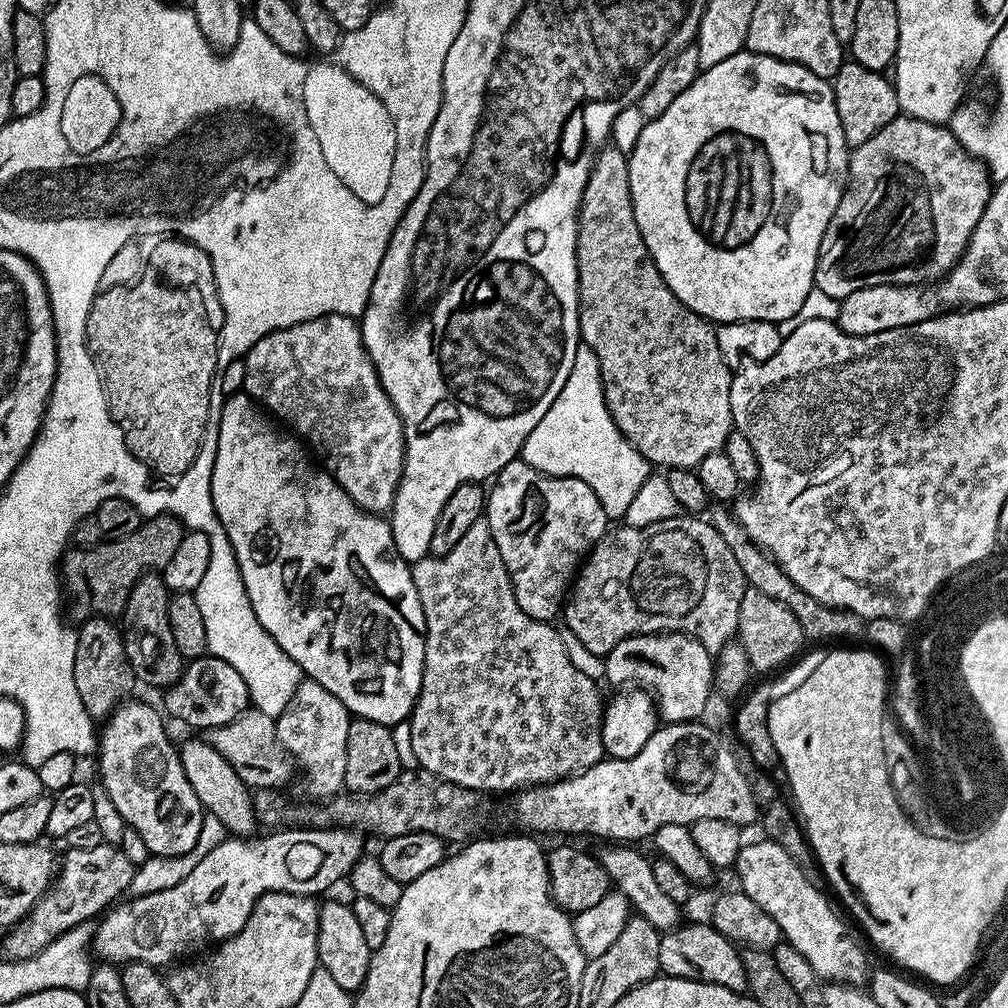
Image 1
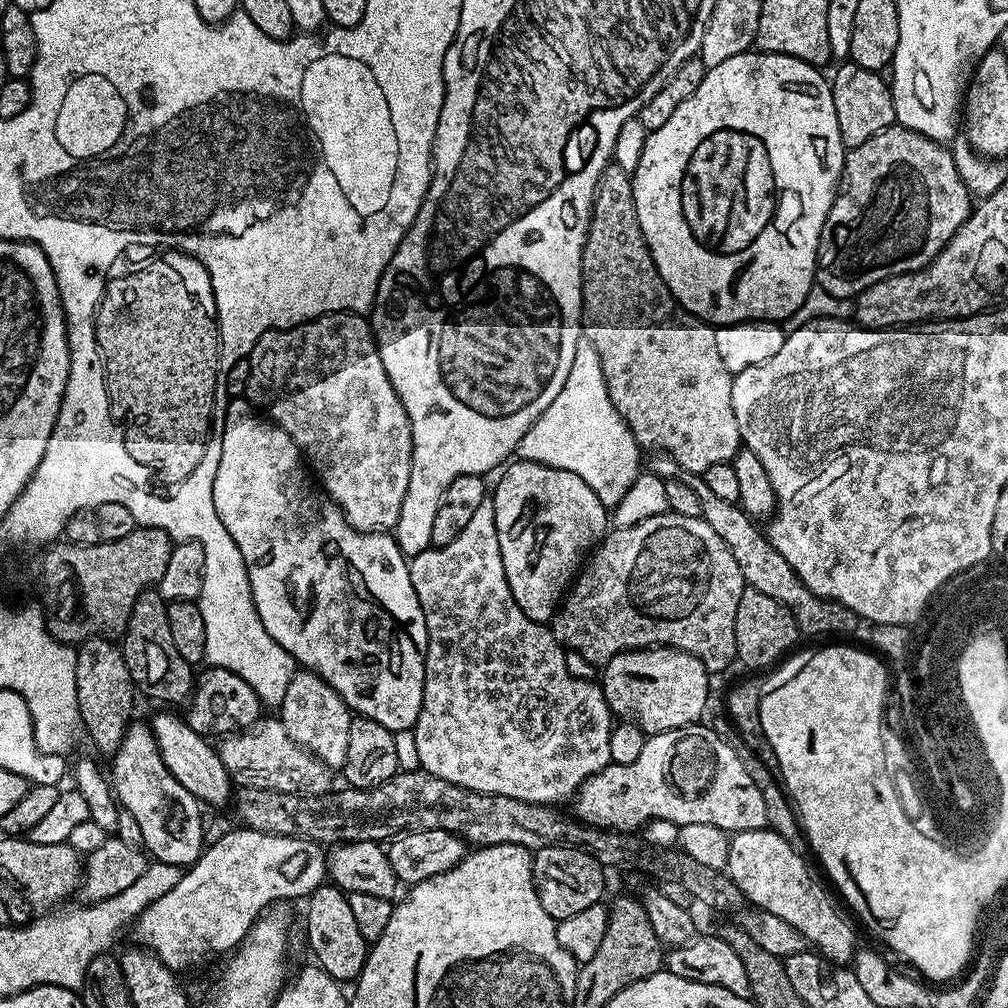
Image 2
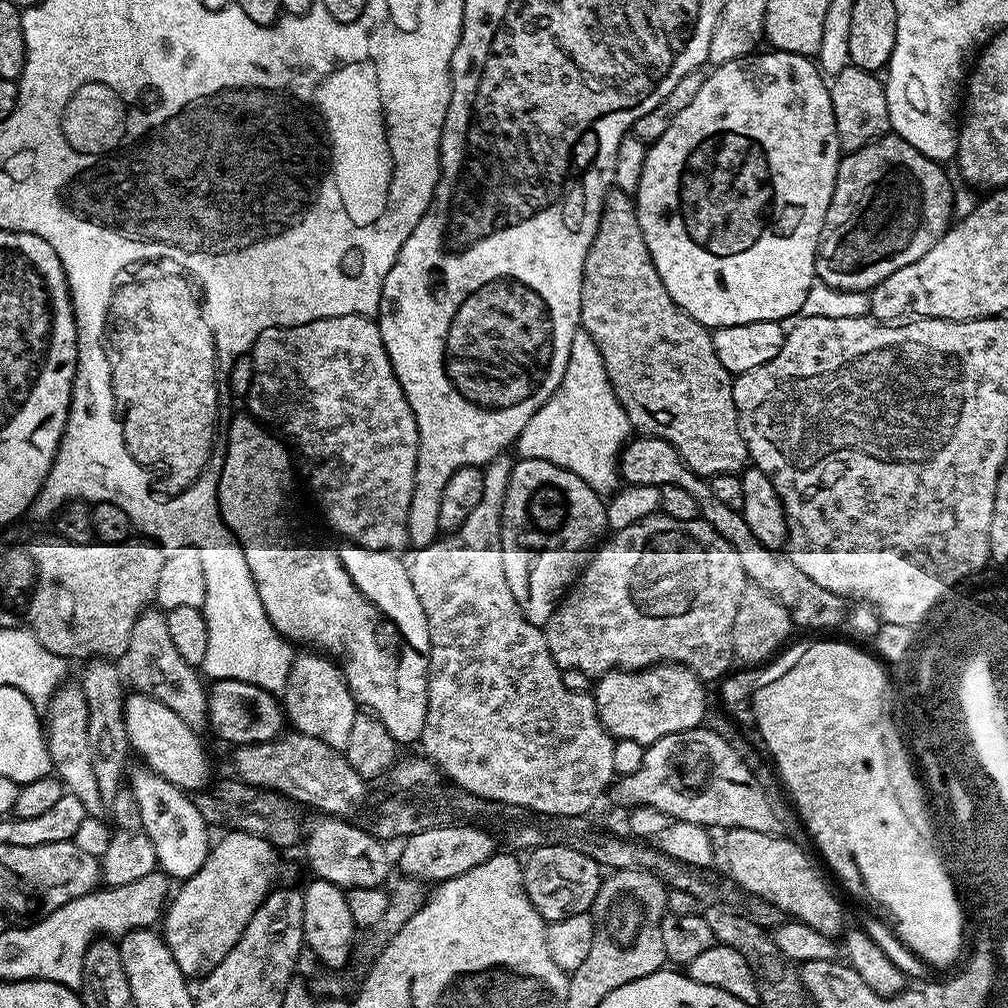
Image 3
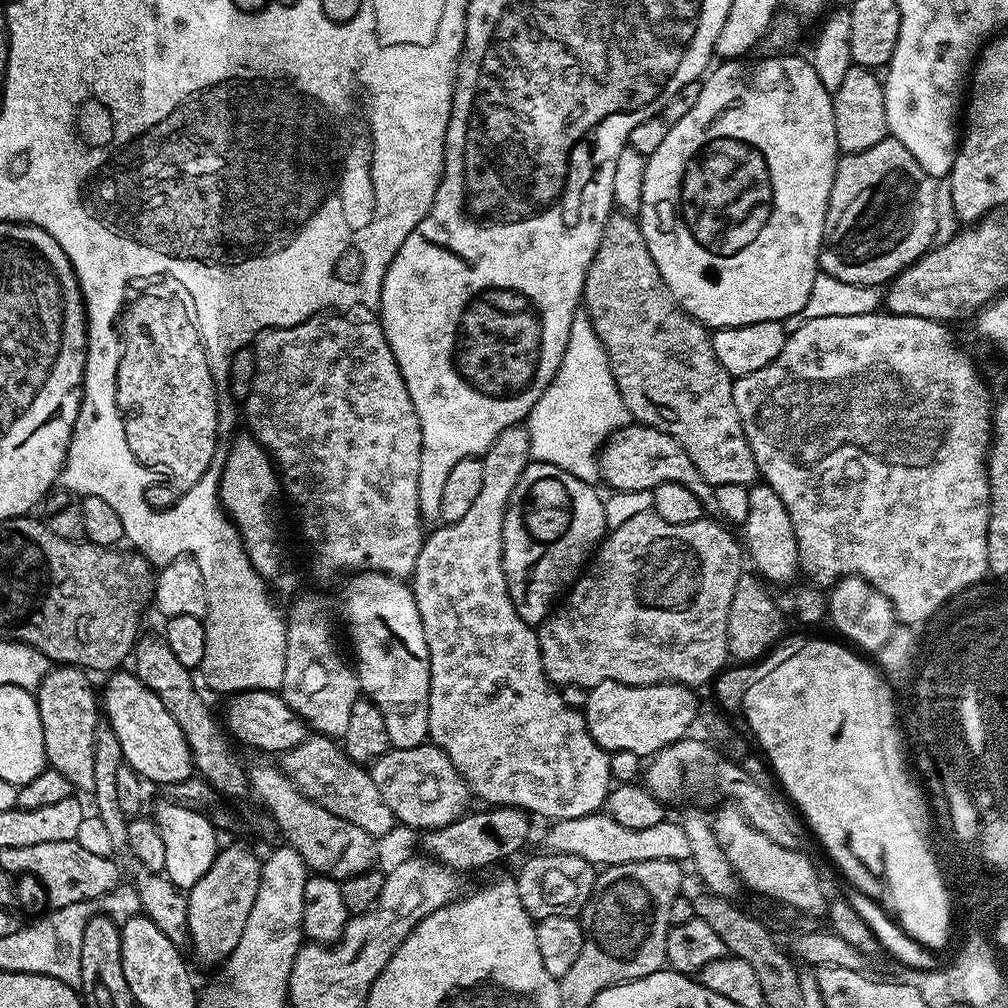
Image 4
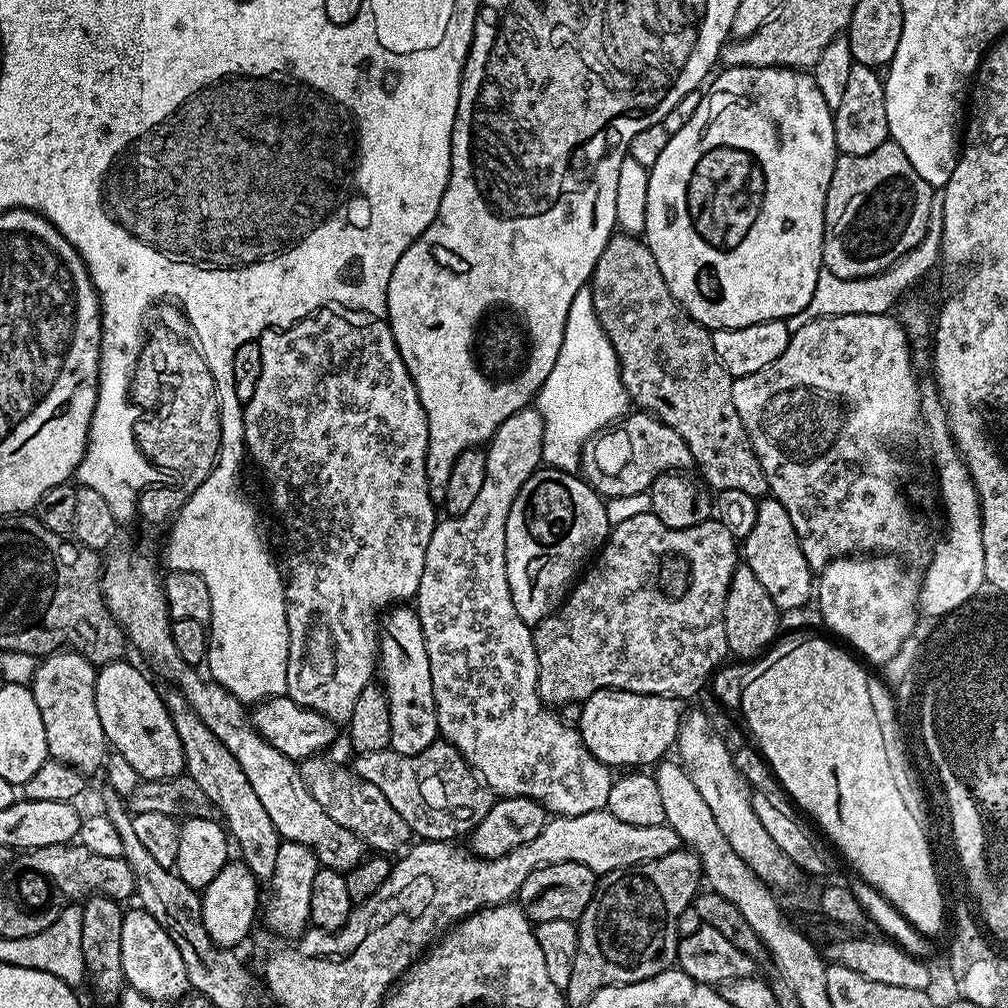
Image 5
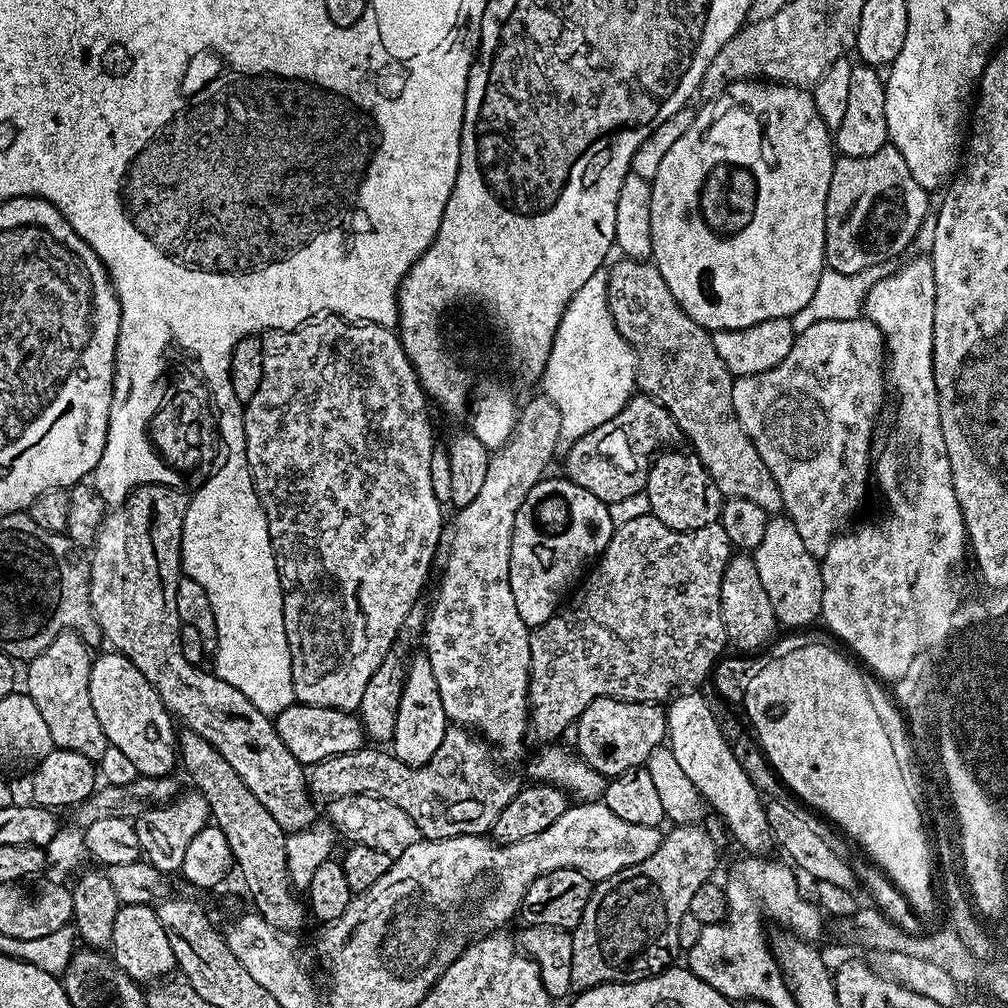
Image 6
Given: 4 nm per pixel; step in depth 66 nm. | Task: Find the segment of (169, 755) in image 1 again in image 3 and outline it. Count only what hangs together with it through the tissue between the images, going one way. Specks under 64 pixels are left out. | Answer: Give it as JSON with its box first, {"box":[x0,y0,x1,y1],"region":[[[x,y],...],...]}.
{"box":[130,766,210,882],"region":[[[140,766],[133,776],[131,773],[130,789],[138,802],[142,830],[150,842],[154,842],[159,871],[176,882],[183,882],[198,874],[202,862],[206,862],[208,857],[210,825],[202,818],[202,814],[198,814],[193,797],[184,789],[166,782],[166,778],[157,776],[147,766]]]}

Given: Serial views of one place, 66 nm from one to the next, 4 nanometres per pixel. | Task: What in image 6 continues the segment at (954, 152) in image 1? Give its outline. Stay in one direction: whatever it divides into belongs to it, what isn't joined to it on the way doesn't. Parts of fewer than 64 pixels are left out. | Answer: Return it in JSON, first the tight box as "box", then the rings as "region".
{"box":[824,143,930,274],"region":[[[892,143],[885,144],[878,154],[866,154],[866,158],[840,156],[832,165],[830,190],[826,194],[826,230],[824,231],[824,263],[833,272],[858,274],[870,266],[887,265],[887,260],[900,256],[913,247],[922,218],[930,210],[929,189],[918,186],[906,158]]]}

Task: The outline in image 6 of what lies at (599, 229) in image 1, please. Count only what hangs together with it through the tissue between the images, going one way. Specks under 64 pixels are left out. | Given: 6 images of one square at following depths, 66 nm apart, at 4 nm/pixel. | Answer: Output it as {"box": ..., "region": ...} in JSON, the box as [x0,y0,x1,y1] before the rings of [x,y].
{"box":[607,258,784,514],"region":[[[620,258],[613,268],[607,269],[608,273],[608,306],[614,326],[618,326],[618,334],[622,334],[622,338],[626,338],[629,346],[636,351],[636,383],[639,391],[643,395],[652,397],[662,406],[666,406],[666,410],[675,418],[680,427],[683,439],[689,440],[691,451],[702,462],[702,466],[706,466],[706,470],[710,474],[710,478],[718,486],[721,497],[727,498],[747,498],[749,502],[758,502],[758,506],[762,506],[762,510],[766,510],[769,514],[776,514],[784,507],[782,502],[782,490],[778,490],[778,482],[774,482],[774,478],[770,474],[770,470],[766,470],[766,462],[762,462],[762,454],[758,454],[758,450],[752,445],[752,440],[746,434],[746,430],[738,422],[736,411],[734,410],[734,402],[732,401],[732,381],[734,379],[727,366],[722,362],[722,358],[718,358],[718,350],[714,350],[714,342],[712,341],[712,332],[704,328],[698,322],[694,322],[694,318],[690,318],[690,314],[686,314],[682,310],[682,306],[674,298],[674,294],[670,294],[670,286],[666,286],[666,278],[662,278],[662,274],[657,270],[655,263],[648,260],[629,260]]]}

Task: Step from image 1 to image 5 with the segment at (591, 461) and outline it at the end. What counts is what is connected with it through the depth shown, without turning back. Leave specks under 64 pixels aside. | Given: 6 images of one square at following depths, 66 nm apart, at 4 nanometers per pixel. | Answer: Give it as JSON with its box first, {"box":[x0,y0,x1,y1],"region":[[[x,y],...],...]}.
{"box":[534,286,630,473],"region":[[[581,286],[570,302],[558,362],[554,362],[550,378],[542,382],[534,406],[544,419],[543,463],[550,468],[575,473],[580,472],[580,455],[588,439],[629,411],[630,401],[620,377],[620,363],[594,310],[591,287]]]}

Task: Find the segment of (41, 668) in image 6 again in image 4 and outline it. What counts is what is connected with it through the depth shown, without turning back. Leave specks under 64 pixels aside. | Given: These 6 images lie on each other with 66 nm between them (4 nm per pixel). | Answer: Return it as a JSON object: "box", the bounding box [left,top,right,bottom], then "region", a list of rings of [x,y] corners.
{"box":[34,664,102,793],"region":[[[73,664],[53,667],[46,674],[34,695],[38,718],[42,722],[42,742],[44,743],[44,758],[47,767],[58,770],[65,775],[77,793],[91,793],[94,786],[94,742],[96,729],[102,724],[102,708],[98,703],[98,692],[92,689],[93,677],[83,668],[75,668]]]}

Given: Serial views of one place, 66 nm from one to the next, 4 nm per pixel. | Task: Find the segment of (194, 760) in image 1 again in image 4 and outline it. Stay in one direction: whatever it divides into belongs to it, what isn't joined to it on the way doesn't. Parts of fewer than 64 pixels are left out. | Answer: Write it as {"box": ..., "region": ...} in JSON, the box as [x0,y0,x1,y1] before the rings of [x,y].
{"box":[102,670,194,786],"region":[[[117,670],[107,677],[108,685],[102,688],[102,712],[107,727],[114,730],[118,746],[122,746],[125,765],[128,765],[144,782],[153,780],[167,786],[194,776],[190,746],[178,730],[178,722],[170,718],[166,706],[136,677],[135,671]]]}

